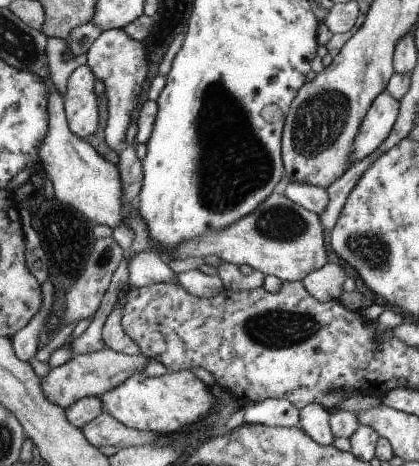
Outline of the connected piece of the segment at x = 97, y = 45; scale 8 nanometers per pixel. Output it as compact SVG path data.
M109 29L92 42L86 52L86 65L96 74L96 78L104 83L105 95L108 99L108 120L104 130L108 148L116 150L118 156L126 147L125 136L131 125L134 110L138 106L138 99L145 84L150 54L146 52L146 44L134 40L124 30Z

